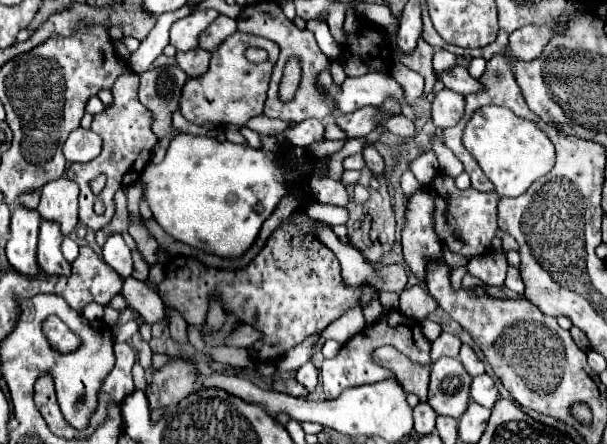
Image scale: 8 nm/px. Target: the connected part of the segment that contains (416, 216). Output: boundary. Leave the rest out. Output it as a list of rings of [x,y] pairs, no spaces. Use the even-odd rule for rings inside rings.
[[[418,190],[406,200],[404,206],[404,230],[402,250],[404,260],[418,280],[426,280],[426,266],[430,258],[444,258],[442,244],[432,228],[434,200],[428,192]]]

